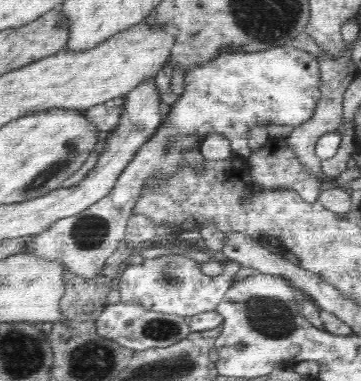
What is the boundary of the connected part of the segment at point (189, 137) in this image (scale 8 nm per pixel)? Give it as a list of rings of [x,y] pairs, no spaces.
[[[291,45],[273,46],[271,49],[259,51],[259,53],[221,53],[219,57],[197,65],[191,69],[191,73],[185,73],[184,90],[172,105],[166,120],[155,130],[153,136],[141,146],[135,153],[131,163],[123,169],[115,187],[106,197],[97,203],[85,208],[85,211],[71,217],[55,221],[49,229],[38,233],[29,240],[20,253],[32,253],[35,257],[42,257],[49,261],[60,261],[65,269],[83,278],[92,278],[103,265],[106,259],[118,248],[118,243],[124,240],[128,219],[133,214],[135,203],[142,197],[145,185],[149,177],[155,177],[158,181],[167,181],[179,171],[183,163],[185,151],[195,149],[201,144],[207,135],[218,133],[225,135],[231,144],[233,155],[239,155],[247,159],[251,154],[248,147],[249,131],[257,125],[303,125],[309,121],[317,109],[319,103],[319,61],[313,55],[303,49],[296,49]]]

